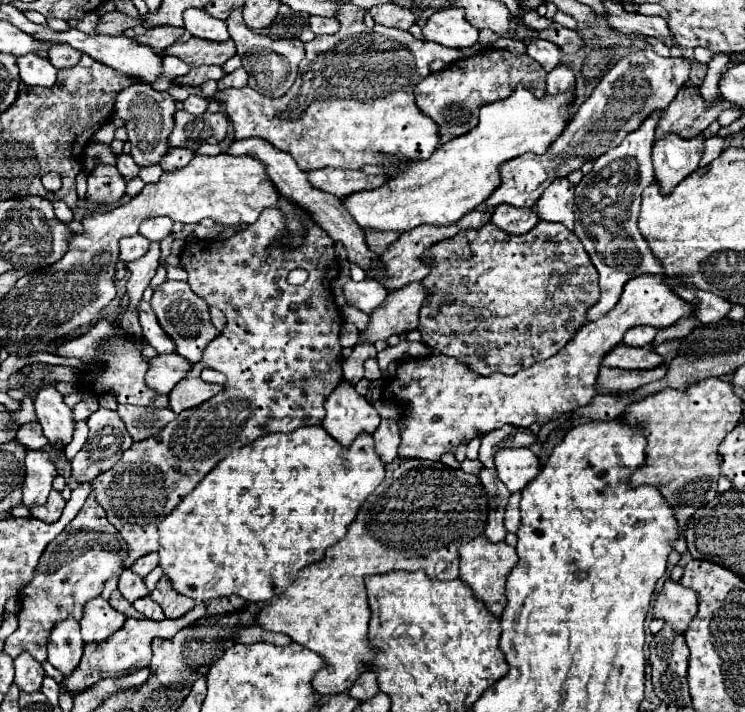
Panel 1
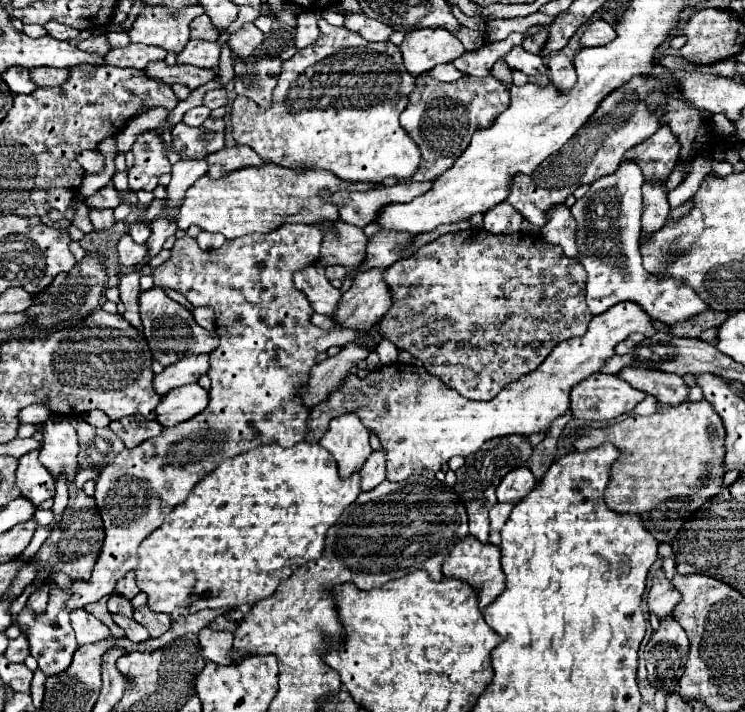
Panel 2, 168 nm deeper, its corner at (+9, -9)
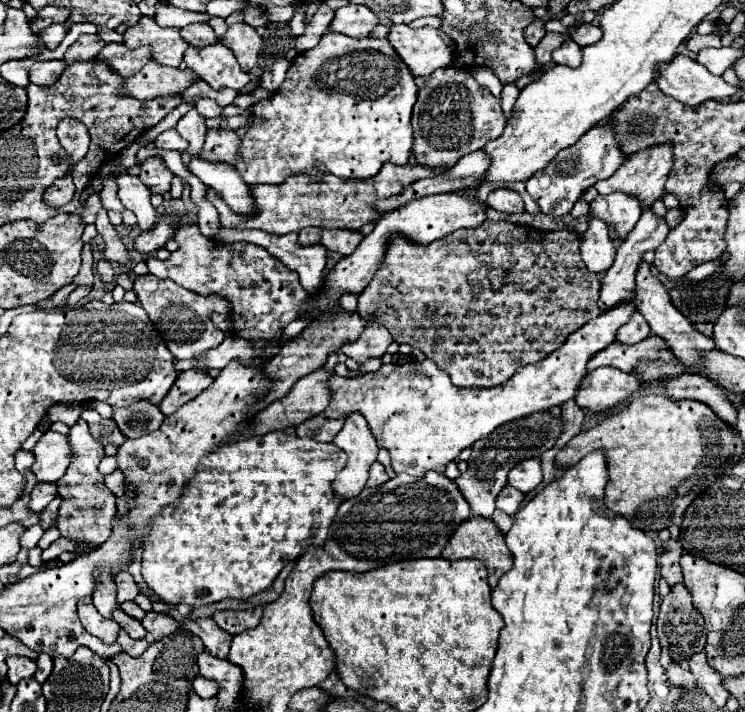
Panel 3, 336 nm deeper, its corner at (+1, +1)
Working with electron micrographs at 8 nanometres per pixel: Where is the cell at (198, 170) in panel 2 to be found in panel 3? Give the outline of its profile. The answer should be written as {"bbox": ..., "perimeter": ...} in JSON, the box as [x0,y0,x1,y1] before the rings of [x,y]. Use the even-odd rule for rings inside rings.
{"bbox":[176,109,208,167],"perimeter":[[[192,109],[178,121],[176,131],[180,133],[182,139],[188,141],[188,149],[182,153],[182,163],[184,163],[184,167],[188,167],[192,157],[198,157],[204,147],[204,139],[206,139],[206,131],[208,131],[204,125],[204,117],[196,109]]]}

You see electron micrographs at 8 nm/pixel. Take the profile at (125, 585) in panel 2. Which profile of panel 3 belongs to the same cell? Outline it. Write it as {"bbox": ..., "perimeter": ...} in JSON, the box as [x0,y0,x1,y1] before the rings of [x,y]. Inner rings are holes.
{"bbox":[114,571,138,603],"perimeter":[[[122,571],[122,573],[118,573],[118,577],[114,579],[116,581],[116,585],[118,585],[118,603],[122,603],[122,601],[134,601],[136,597],[138,597],[138,585],[136,585],[136,581],[134,581],[134,577],[130,575],[130,571]]]}

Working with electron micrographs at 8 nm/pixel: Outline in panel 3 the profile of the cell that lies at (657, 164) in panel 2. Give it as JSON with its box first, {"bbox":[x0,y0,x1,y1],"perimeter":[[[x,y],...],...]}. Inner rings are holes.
{"bbox":[594,143,674,207],"perimeter":[[[660,143],[652,145],[650,149],[642,149],[640,153],[634,153],[622,163],[622,169],[614,173],[608,179],[598,181],[594,187],[600,195],[612,193],[612,191],[624,191],[624,193],[636,193],[636,197],[642,197],[642,207],[652,205],[658,197],[664,195],[664,183],[668,179],[668,173],[674,165],[674,153],[672,153],[672,143]]]}

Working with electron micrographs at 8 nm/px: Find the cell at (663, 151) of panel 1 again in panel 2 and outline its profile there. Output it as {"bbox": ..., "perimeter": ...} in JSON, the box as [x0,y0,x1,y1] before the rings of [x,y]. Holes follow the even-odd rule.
{"bbox":[640,183,670,243],"perimeter":[[[644,183],[642,195],[644,195],[644,211],[642,211],[640,243],[650,239],[654,231],[660,231],[664,227],[668,211],[670,211],[664,183]]]}

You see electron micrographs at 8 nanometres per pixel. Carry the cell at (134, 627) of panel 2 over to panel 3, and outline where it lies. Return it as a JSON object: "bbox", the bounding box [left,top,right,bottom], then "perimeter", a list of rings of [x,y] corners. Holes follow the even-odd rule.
{"bbox":[112,609,148,639],"perimeter":[[[116,609],[116,611],[112,613],[112,619],[114,619],[122,629],[126,629],[126,633],[128,633],[132,639],[144,639],[144,637],[148,637],[148,631],[144,629],[144,625],[142,625],[140,621],[136,621],[134,617],[126,615],[122,609]]]}

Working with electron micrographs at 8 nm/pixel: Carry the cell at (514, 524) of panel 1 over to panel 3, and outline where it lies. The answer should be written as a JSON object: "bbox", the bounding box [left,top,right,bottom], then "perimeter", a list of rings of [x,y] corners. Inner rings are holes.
{"bbox":[496,485,524,515],"perimeter":[[[506,485],[506,487],[500,491],[498,499],[496,499],[496,507],[498,507],[500,511],[508,513],[508,515],[514,515],[514,513],[520,509],[522,501],[524,501],[524,495],[522,495],[520,491],[516,491],[516,489],[512,489],[512,487]]]}

